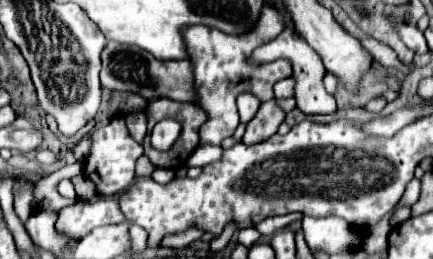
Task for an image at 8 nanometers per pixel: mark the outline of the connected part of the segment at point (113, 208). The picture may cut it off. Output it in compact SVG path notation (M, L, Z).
M96 196L94 200L78 200L74 206L62 208L58 214L56 228L74 238L82 238L100 224L118 224L118 222L124 222L118 200Z

